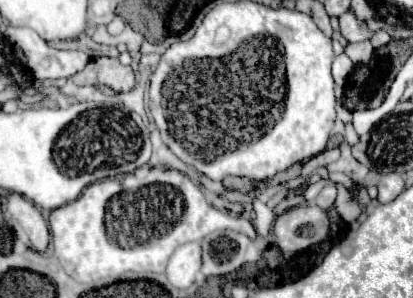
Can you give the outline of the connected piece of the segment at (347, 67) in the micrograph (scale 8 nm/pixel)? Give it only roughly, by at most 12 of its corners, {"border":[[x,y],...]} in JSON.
{"border":[[346,53],[338,55],[332,65],[334,83],[342,87],[354,63]]}

